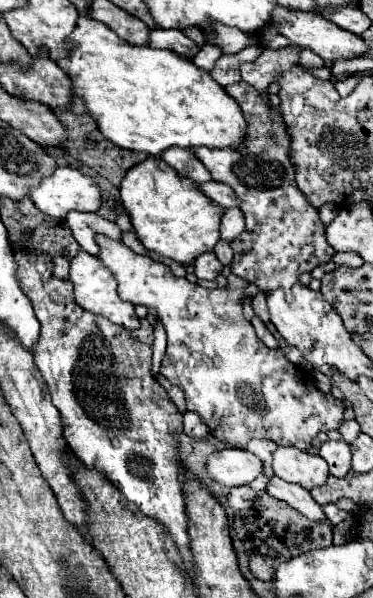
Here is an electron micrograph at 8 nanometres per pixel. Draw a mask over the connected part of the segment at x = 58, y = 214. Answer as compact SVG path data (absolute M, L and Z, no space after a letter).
M56 168L54 174L30 188L28 198L40 212L52 218L64 218L70 210L96 212L100 208L98 186L74 168Z

